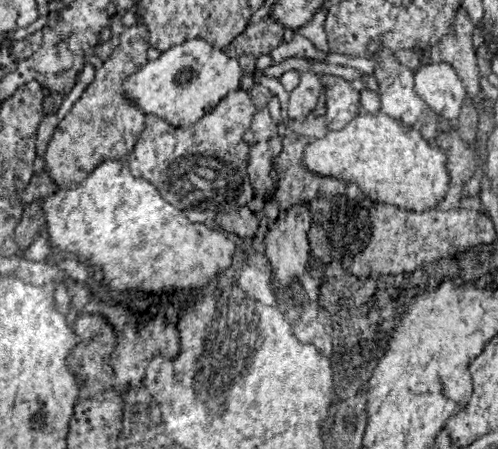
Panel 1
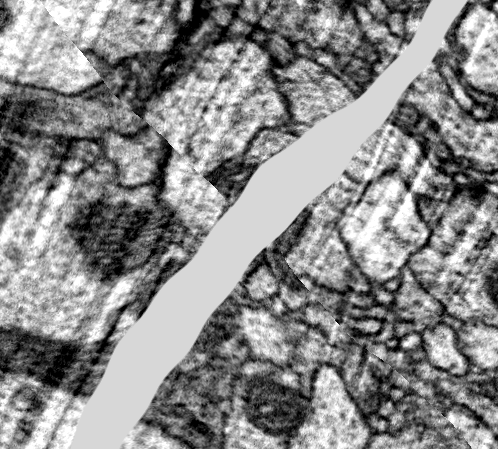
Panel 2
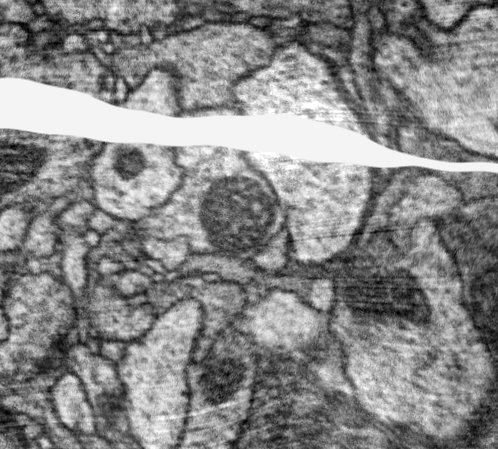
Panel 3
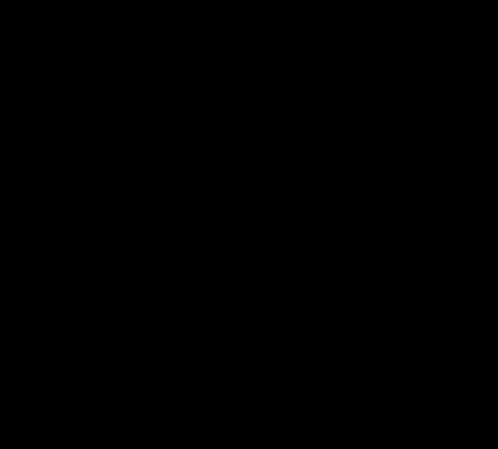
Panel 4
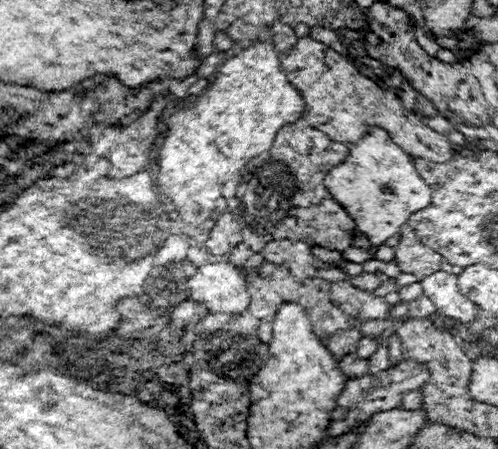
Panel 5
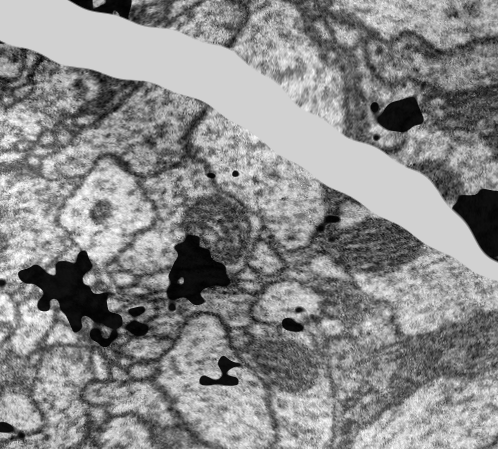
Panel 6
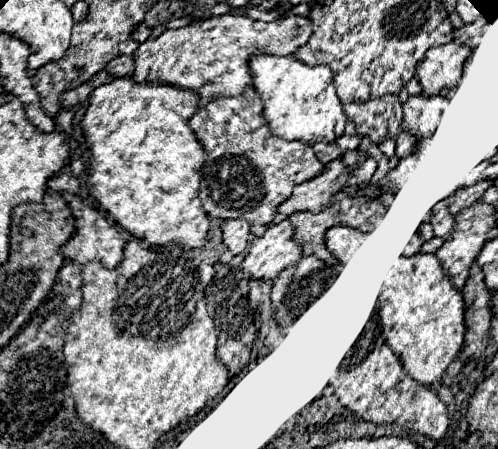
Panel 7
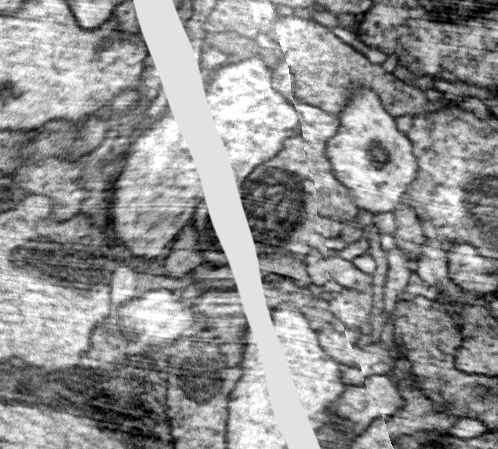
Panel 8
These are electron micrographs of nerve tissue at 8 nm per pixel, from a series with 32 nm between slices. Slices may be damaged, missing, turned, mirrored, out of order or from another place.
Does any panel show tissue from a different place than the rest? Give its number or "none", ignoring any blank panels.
none

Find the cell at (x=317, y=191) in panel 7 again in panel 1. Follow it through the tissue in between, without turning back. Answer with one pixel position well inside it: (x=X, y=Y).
(x=262, y=153)

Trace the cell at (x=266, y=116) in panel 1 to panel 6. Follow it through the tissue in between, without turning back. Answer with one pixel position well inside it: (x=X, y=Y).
(x=162, y=281)

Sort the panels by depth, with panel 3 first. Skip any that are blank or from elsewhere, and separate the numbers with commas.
3, 8, 1, 6, 5, 2, 7

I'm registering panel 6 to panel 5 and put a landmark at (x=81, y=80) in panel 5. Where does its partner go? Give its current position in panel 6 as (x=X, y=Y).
(x=428, y=42)

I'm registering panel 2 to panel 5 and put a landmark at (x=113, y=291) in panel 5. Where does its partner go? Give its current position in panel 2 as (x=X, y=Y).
(x=104, y=306)

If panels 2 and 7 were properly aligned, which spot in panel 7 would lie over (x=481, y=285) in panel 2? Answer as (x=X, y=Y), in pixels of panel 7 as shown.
(x=388, y=45)

